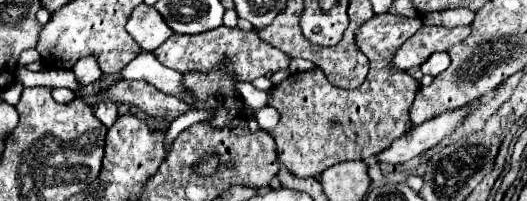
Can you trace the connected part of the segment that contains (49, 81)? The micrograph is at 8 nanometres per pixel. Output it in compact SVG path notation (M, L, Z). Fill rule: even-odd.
M18 66L16 78L24 84L24 86L66 86L72 92L78 92L80 84L74 78L72 70L46 70L46 72L30 72L24 66Z

